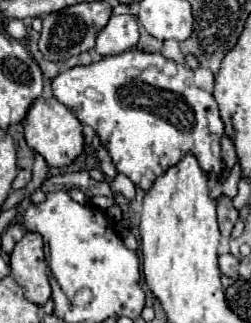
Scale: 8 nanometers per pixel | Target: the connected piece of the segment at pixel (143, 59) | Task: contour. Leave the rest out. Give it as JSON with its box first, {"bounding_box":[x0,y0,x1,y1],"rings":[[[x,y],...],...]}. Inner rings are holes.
{"bounding_box":[52,49,224,191],"rings":[[[132,49],[114,57],[102,57],[100,61],[94,61],[86,67],[72,67],[64,73],[58,73],[52,79],[52,93],[62,105],[70,107],[84,125],[90,125],[98,131],[100,141],[108,145],[118,173],[124,173],[134,181],[134,185],[140,185],[144,191],[148,191],[154,179],[160,177],[168,167],[176,165],[188,151],[198,157],[200,167],[210,175],[224,167],[220,161],[220,137],[224,135],[224,123],[220,119],[218,105],[210,93],[198,89],[192,83],[192,77],[192,69],[188,69],[184,63],[166,59],[160,53]]]}

